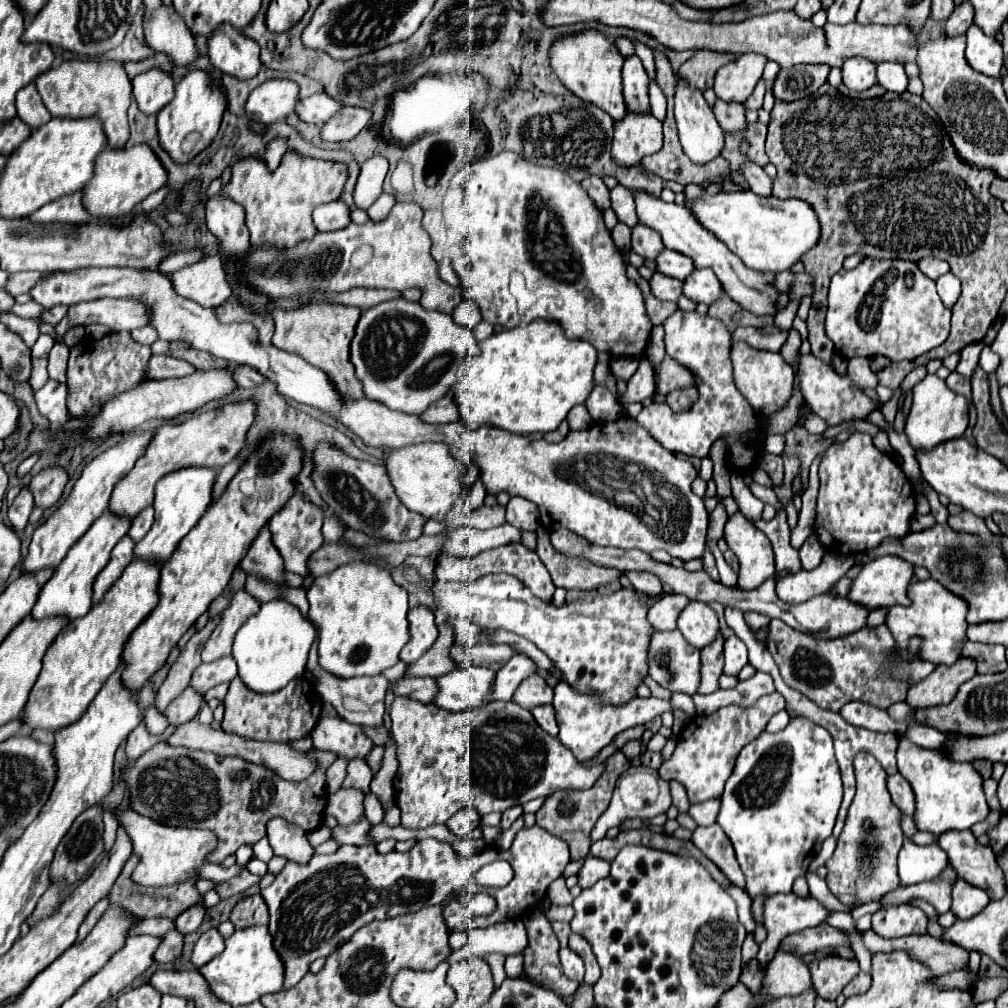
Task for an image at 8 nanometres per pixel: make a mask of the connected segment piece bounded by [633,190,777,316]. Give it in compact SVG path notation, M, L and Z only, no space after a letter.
M635 190L633 196L635 196L639 222L661 232L665 248L677 250L677 252L693 258L695 268L711 268L717 274L717 278L721 280L723 290L749 312L753 312L757 316L775 314L775 298L777 298L777 290L773 288L775 274L769 274L769 272L765 274L765 272L757 272L757 270L743 266L743 262L739 258L735 258L735 254L731 254L731 250L727 250L727 246L723 246L723 242L719 242L719 238L715 238L715 234L711 234L711 232L703 230L703 226L699 226L697 218L691 214L691 210L687 206L679 206L675 202L671 202L671 204L663 202L655 194L647 194L641 190Z

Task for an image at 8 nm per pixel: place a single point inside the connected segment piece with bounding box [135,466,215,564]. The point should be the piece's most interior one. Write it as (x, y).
(180, 497)

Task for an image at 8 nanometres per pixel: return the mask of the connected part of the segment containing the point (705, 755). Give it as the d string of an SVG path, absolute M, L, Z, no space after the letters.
M773 692L769 696L759 698L759 702L751 708L729 704L709 716L691 718L691 722L679 734L677 748L671 760L661 764L659 776L663 776L665 780L681 782L689 794L689 802L705 802L711 798L721 798L723 786L731 776L739 750L747 742L755 740L765 730L769 718L783 708L785 708L783 696L779 692Z

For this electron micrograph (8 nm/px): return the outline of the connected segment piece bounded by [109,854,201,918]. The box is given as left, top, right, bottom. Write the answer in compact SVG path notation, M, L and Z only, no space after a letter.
M135 854L129 858L129 862L125 864L123 872L119 874L119 878L115 880L109 898L111 902L123 906L127 912L139 916L139 918L155 918L155 916L165 916L165 918L177 918L183 910L187 910L193 904L201 902L201 894L197 892L195 886L187 884L187 886L179 886L179 888L145 888L139 886L131 880L131 870L135 870L135 866L139 864L139 858L135 858Z

